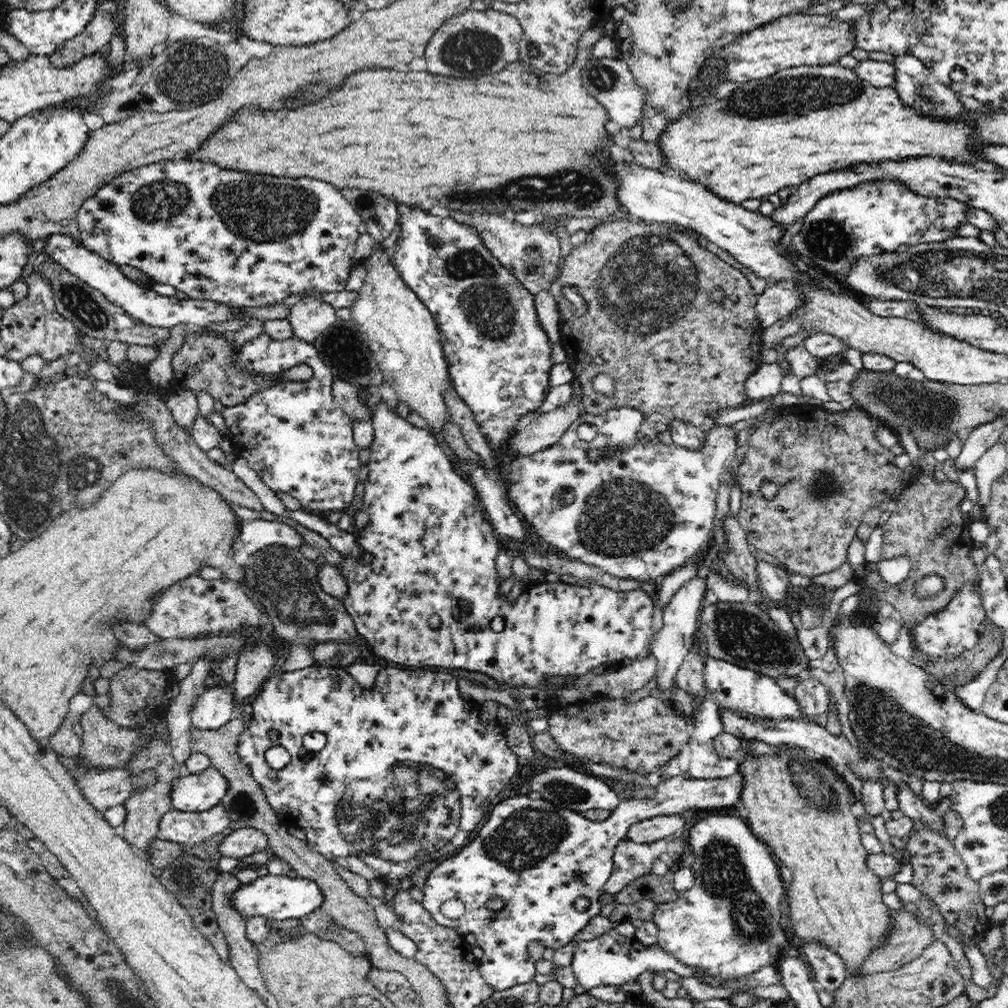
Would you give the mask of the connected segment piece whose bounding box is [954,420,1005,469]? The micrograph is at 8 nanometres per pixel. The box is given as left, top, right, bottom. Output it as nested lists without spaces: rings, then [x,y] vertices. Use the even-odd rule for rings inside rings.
[[[996,420],[988,426],[978,428],[972,432],[962,446],[962,453],[955,460],[957,468],[974,469],[974,462],[980,458],[988,448],[992,448],[1004,430],[1003,420]]]

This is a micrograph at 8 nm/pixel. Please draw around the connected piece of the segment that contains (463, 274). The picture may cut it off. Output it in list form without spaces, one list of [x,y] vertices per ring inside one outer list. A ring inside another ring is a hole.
[[[404,203],[399,204],[397,212],[400,234],[394,244],[394,264],[402,279],[434,313],[449,357],[456,395],[470,409],[480,434],[490,447],[492,464],[502,477],[521,458],[513,444],[515,432],[522,428],[520,420],[538,414],[552,390],[550,374],[556,365],[553,360],[556,345],[538,319],[535,293],[494,256],[476,225],[462,224],[456,218],[444,219],[429,210]]]

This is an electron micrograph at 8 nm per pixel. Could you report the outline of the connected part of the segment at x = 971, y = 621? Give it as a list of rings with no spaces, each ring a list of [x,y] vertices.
[[[964,586],[949,606],[938,613],[932,618],[929,617],[928,622],[914,632],[915,643],[926,653],[938,656],[969,653],[986,630],[989,620],[981,602],[981,594],[976,593],[970,586]]]

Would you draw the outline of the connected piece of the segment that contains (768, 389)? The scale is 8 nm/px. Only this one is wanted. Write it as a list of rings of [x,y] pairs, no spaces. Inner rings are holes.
[[[762,364],[756,374],[746,382],[746,392],[751,402],[772,400],[780,391],[781,373],[778,364]]]

